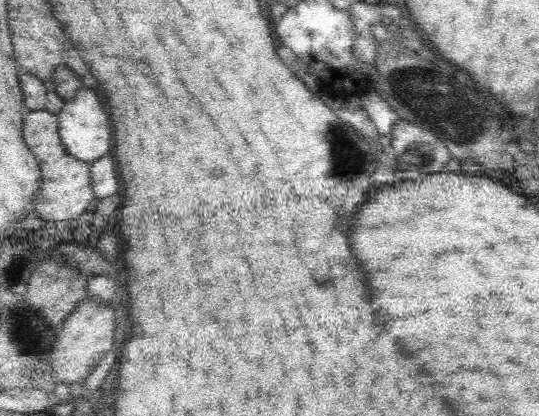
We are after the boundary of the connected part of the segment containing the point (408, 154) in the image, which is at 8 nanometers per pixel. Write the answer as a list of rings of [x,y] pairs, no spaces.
[[[398,120],[389,137],[399,170],[434,174],[442,172],[451,159],[448,147],[422,126]]]

